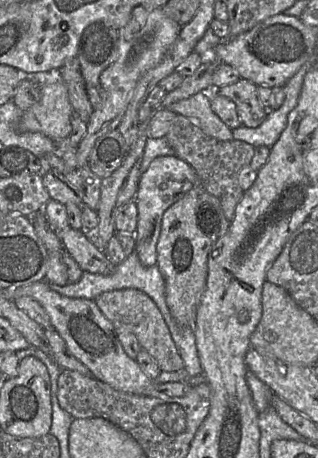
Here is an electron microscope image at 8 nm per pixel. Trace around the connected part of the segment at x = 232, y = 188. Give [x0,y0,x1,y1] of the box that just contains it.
[165,114,255,222]

